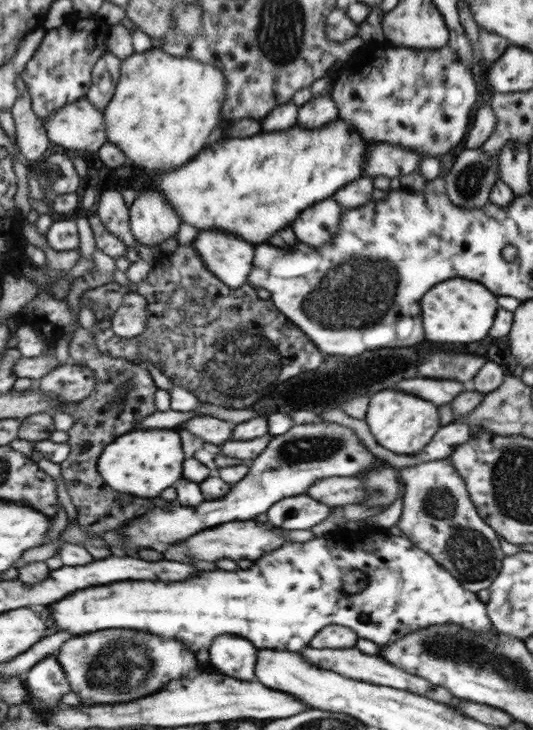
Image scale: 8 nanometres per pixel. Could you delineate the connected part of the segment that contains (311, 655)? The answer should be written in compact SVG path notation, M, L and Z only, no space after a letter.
M308 648L308 652L300 652L302 656L308 656L308 660L312 660L312 664L320 664L320 668L328 668L332 672L340 672L342 676L352 676L354 680L368 680L370 684L384 684L390 688L404 688L408 692L414 692L417 695L424 695L430 700L439 701L451 706L457 706L461 702L461 698L453 695L446 687L433 685L428 680L408 674L396 666L392 666L386 659L378 658L378 656L366 656L362 654L358 648L340 648L340 650L332 650L332 648L324 648L324 650L316 650L316 648Z

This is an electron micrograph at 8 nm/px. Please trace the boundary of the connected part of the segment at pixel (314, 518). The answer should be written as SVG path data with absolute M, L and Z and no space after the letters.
M305 493L282 500L268 512L268 516L268 520L279 528L308 530L320 521L332 520L332 508Z

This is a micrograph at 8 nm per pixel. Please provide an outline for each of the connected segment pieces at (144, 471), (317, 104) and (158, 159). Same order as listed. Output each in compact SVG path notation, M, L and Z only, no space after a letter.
M136 429L107 447L99 469L108 484L120 492L148 499L161 498L164 490L182 480L186 454L180 432L174 432L174 429Z
M330 94L312 97L299 106L297 112L298 127L307 130L320 129L338 118L338 105Z
M160 45L144 53L138 53L136 51L134 56L126 59L126 61L122 60L122 76L118 90L112 102L105 110L107 116L106 126L108 126L108 142L120 145L122 150L128 154L129 158L132 158L132 160L130 160L131 165L138 166L138 168L148 171L168 171L183 167L185 164L190 163L191 160L194 159L194 156L198 156L206 146L210 145L210 136L216 132L216 128L219 128L222 121L225 120L224 108L225 102L227 102L228 91L229 80L227 75L224 74L224 70L220 70L220 68L216 68L216 66L212 66L212 64L204 64L204 62L200 62L200 60L194 60L188 57L173 56Z

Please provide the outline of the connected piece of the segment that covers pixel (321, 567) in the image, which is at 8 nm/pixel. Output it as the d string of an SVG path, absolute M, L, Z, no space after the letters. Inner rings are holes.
M340 524L322 539L314 538L303 544L293 542L278 548L255 561L254 568L250 570L202 572L202 576L182 584L126 580L120 584L88 588L76 592L76 596L68 596L66 600L52 604L52 616L56 618L60 630L70 630L72 634L88 634L108 628L140 628L164 638L180 638L186 644L192 644L194 652L210 648L216 636L226 633L247 638L259 649L300 652L324 626L334 624L348 626L354 632L360 632L360 638L372 640L380 646L392 644L404 634L434 625L454 624L466 630L491 630L494 627L487 606L476 597L476 593L468 592L457 577L410 540L387 532L378 532L368 538L363 529L349 530ZM350 570L366 573L369 578L366 590L358 594L343 591L343 574Z

